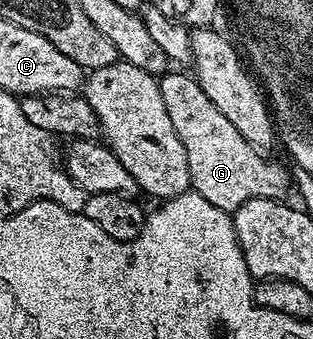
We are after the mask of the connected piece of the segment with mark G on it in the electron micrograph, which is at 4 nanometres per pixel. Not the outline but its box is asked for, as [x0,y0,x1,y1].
[160,71,291,211]

